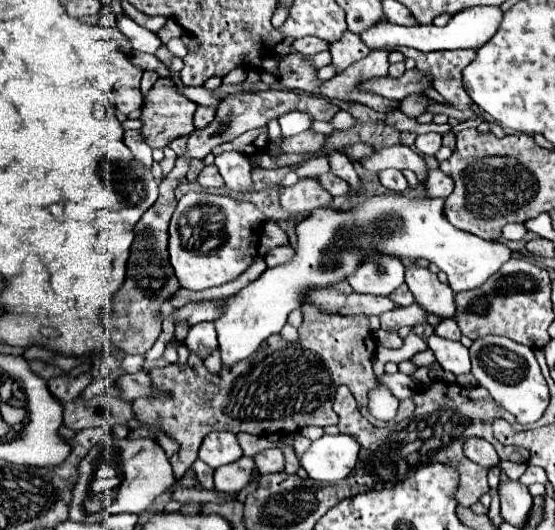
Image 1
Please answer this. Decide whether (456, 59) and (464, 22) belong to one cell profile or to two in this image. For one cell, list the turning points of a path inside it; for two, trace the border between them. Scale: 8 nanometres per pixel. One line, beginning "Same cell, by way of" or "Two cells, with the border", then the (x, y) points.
Two cells, with the border (390, 48), (405, 46), (415, 48), (416, 50), (421, 50), (422, 52), (437, 52), (457, 49), (476, 50)

